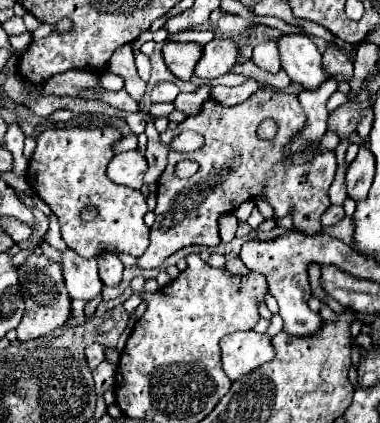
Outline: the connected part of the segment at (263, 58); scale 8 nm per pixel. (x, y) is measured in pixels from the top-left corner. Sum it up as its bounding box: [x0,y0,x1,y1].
[251,42,281,73]

